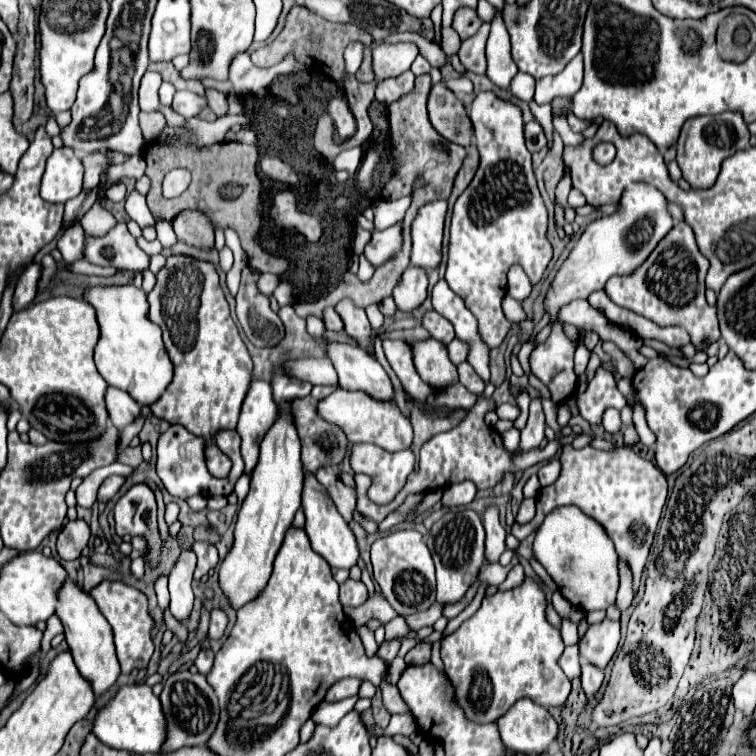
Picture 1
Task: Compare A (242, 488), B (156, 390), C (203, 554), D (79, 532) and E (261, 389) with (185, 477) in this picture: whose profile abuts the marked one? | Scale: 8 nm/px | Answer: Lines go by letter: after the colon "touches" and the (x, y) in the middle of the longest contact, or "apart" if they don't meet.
A: touches (236, 481)
B: apart
C: apart
D: apart
E: touches (240, 449)

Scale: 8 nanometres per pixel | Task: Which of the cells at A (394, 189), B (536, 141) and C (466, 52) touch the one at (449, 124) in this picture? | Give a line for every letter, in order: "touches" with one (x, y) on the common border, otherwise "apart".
A: touches (434, 127)
B: apart
C: apart

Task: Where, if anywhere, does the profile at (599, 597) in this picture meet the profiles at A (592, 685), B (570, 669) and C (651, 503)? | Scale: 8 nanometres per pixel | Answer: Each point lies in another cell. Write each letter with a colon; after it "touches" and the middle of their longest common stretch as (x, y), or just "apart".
A: apart
B: apart
C: touches (588, 517)

